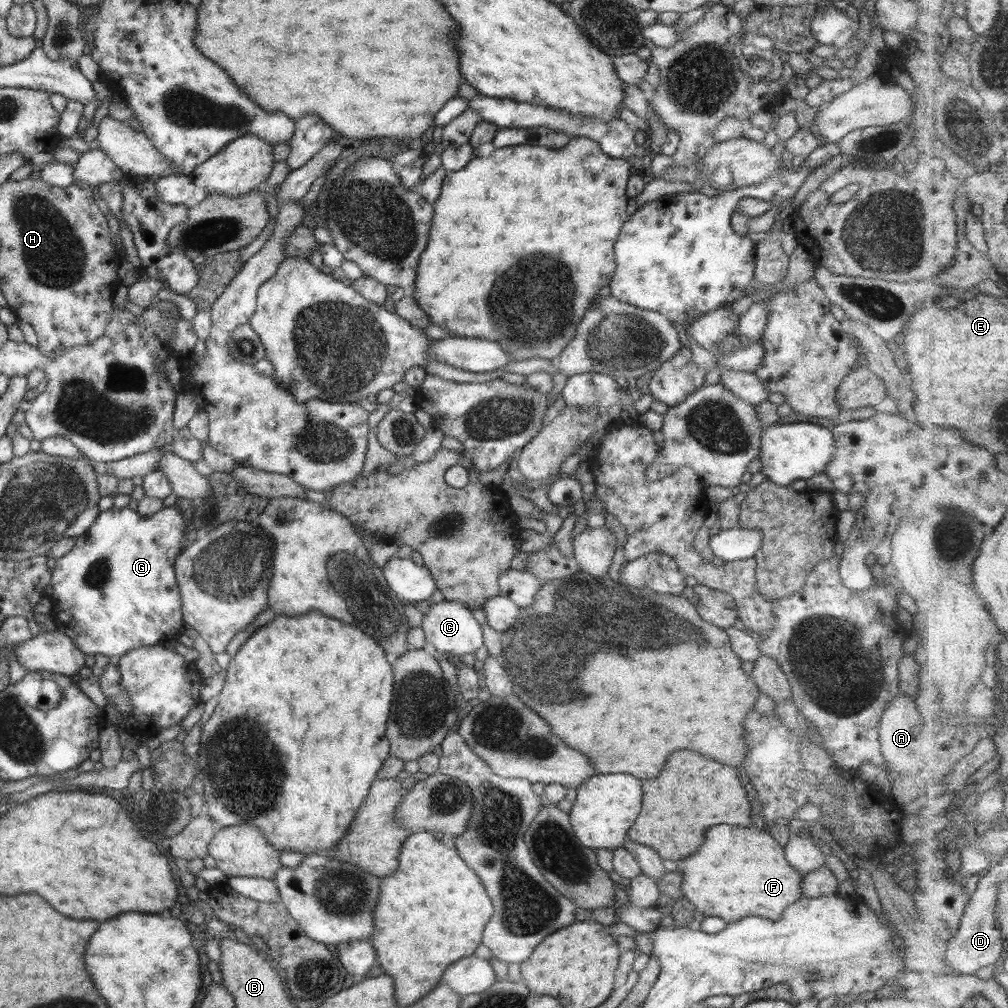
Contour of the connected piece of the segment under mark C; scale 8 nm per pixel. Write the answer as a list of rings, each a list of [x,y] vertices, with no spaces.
[[[439,601],[427,603],[423,610],[420,626],[426,642],[432,644],[437,652],[455,654],[461,657],[464,654],[474,654],[483,646],[483,638],[480,624],[473,619],[471,611],[459,601]]]

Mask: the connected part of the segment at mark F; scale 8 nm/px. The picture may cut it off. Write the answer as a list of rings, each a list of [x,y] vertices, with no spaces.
[[[717,824],[705,832],[705,842],[697,848],[693,856],[683,860],[681,872],[681,893],[703,916],[717,916],[720,920],[736,922],[743,916],[761,916],[767,920],[777,920],[787,905],[799,900],[801,878],[799,871],[791,868],[783,860],[783,848],[765,832]]]

